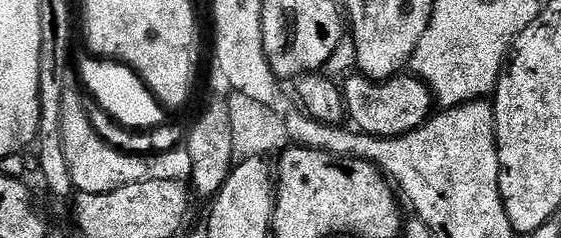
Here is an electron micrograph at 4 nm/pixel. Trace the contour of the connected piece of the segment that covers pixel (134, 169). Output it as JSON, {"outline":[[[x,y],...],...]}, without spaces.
{"outline":[[[68,87],[63,100],[61,111],[61,135],[65,147],[65,160],[69,162],[69,175],[73,179],[76,190],[80,193],[103,193],[125,187],[127,184],[135,184],[148,176],[147,162],[142,156],[124,153],[108,143],[98,129],[87,129],[91,119],[83,121],[83,116],[88,113],[79,113],[81,101],[75,105],[75,96],[80,90]]]}

